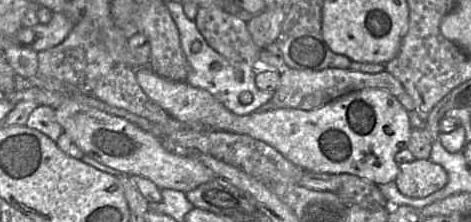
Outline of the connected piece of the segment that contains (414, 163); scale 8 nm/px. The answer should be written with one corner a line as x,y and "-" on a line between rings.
414,159
399,165
394,182
403,195
424,198
442,189
448,182
448,174
429,159

